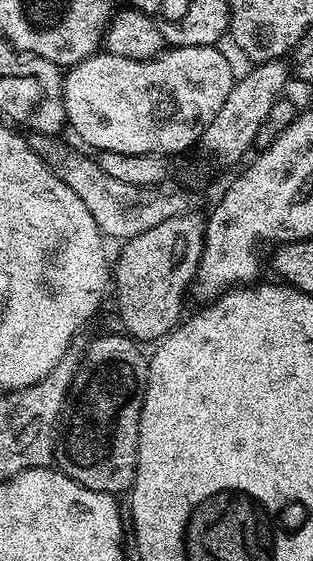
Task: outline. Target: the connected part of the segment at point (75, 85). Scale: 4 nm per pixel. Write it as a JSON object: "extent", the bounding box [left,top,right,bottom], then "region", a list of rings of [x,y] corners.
{"extent":[62,52,166,154],"region":[[[95,52],[69,67],[62,84],[69,129],[74,129],[87,142],[87,147],[95,146],[98,152],[150,154],[150,118],[166,118],[162,110],[154,114],[154,98],[146,98],[158,86],[154,82],[154,70],[162,70],[162,66],[154,66],[154,58],[141,62],[105,52]]]}

